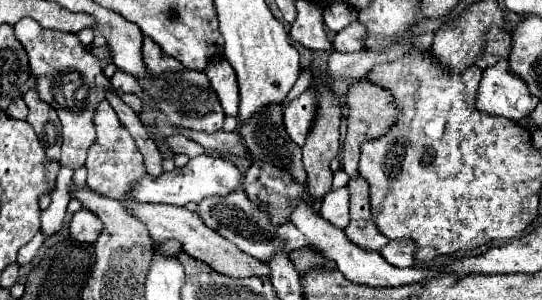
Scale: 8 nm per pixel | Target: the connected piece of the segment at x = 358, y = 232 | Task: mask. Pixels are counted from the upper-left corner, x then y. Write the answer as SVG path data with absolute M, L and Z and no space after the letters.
M362 176L350 178L347 184L350 194L350 224L344 228L346 236L364 250L380 250L388 240L376 228L370 214L368 182Z

